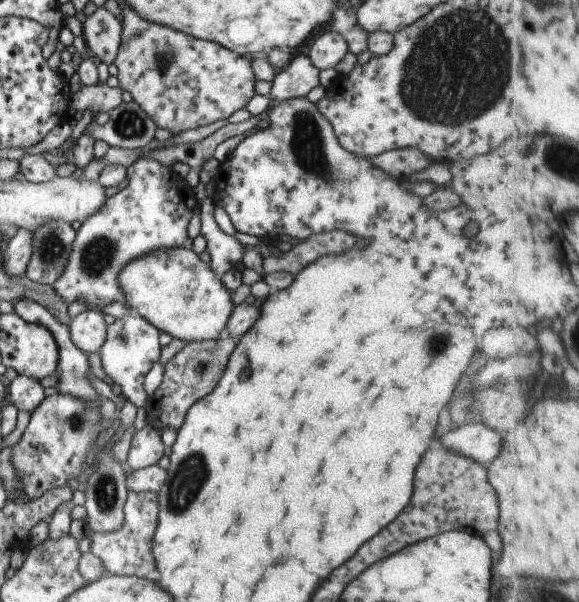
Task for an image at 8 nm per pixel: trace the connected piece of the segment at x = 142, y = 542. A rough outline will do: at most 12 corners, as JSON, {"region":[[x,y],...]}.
{"region":[[128,491],[125,521],[94,533],[91,551],[113,575],[153,577],[159,496]]}

